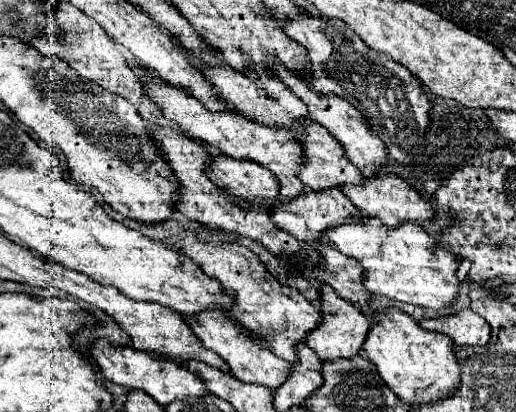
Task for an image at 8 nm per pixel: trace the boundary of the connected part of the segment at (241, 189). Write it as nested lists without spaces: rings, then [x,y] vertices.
[[[228,156],[214,158],[212,166],[208,166],[208,178],[228,194],[246,202],[254,202],[256,198],[274,200],[280,190],[276,176],[268,168]]]

